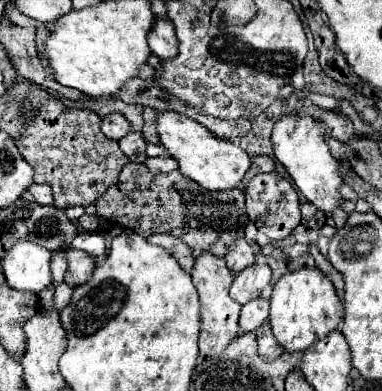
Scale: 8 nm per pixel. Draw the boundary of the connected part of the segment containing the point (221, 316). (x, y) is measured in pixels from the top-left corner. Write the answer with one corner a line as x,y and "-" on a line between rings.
202,254
196,260
194,272
192,272
194,286
200,294
202,304
202,330
200,330
200,354
202,356
218,356
226,350
226,346
238,336
238,316
240,316
240,304
234,302
228,296
228,288
234,280
232,272
226,268
224,258
218,258
214,254

